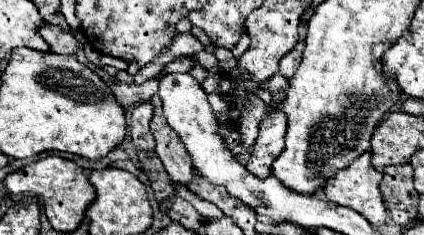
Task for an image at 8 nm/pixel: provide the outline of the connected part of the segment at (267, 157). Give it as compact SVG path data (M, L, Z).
M273 93L271 99L273 99L271 101L273 113L259 123L259 139L255 139L255 147L253 147L251 159L247 163L247 169L261 179L271 175L271 163L281 155L281 151L285 147L283 137L285 137L287 117L279 109L279 103L285 99L285 95Z

